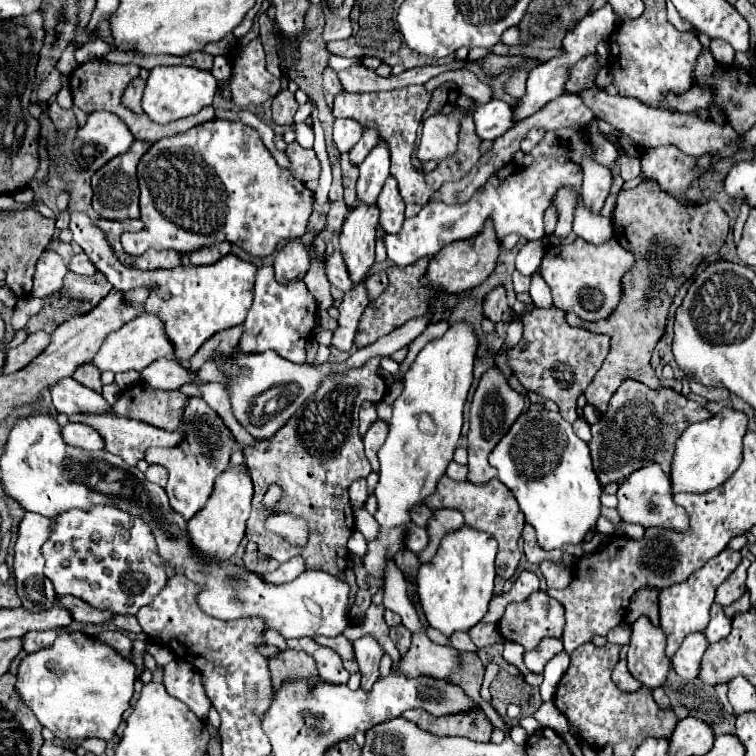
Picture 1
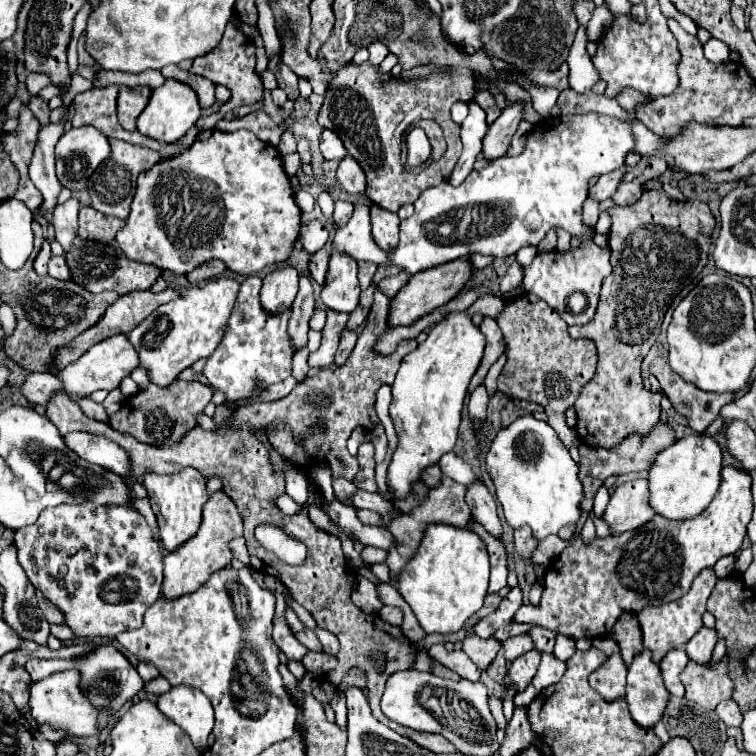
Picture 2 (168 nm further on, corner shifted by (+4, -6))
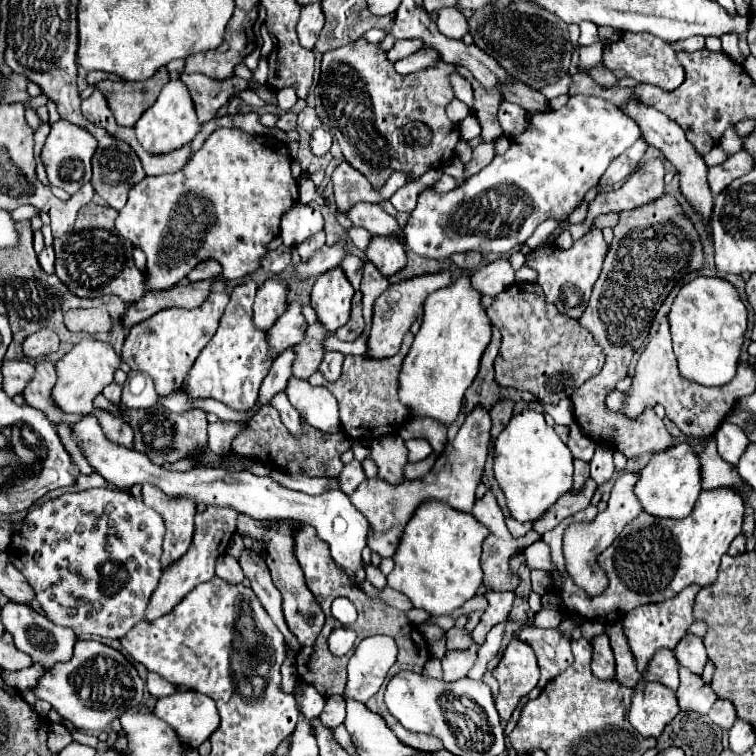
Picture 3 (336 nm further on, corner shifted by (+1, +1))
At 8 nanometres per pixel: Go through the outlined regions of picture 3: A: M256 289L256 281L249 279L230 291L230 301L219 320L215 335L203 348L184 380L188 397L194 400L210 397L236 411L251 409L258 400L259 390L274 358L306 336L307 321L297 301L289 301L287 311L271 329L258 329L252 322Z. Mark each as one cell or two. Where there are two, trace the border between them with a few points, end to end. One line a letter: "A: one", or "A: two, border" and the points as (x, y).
A: two, border (268, 330), (269, 352), (274, 357)

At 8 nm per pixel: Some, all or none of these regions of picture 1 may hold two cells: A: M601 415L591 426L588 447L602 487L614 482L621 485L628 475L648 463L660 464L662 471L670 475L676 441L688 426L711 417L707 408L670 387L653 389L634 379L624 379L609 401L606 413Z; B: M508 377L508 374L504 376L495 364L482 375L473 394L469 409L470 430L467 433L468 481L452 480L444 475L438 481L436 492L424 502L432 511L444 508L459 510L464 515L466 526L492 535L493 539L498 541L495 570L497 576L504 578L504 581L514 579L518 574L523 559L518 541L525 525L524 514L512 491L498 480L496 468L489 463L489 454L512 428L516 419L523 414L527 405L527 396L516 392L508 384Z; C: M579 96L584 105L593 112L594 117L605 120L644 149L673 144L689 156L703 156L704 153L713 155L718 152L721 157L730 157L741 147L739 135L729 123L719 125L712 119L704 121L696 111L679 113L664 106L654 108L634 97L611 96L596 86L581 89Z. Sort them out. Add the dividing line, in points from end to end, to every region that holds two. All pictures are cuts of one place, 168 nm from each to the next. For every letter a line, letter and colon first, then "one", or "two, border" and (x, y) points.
A: one
B: two, border (496, 477), (492, 477), (483, 483), (468, 481)
C: one

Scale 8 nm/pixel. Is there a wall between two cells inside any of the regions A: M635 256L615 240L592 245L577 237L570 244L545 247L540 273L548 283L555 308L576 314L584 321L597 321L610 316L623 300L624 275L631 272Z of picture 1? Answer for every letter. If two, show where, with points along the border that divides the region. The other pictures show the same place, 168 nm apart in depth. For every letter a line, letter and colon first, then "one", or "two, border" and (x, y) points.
A: one

